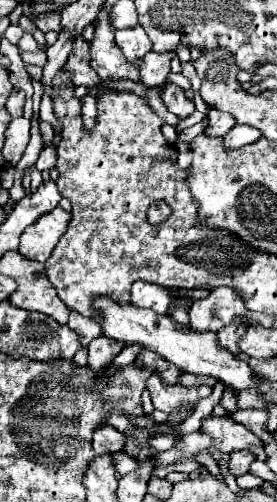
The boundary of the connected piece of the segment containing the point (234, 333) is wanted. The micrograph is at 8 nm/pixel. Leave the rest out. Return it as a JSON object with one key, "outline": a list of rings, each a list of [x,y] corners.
{"outline":[[[236,319],[236,321],[232,321],[230,325],[226,325],[226,327],[222,327],[220,331],[218,331],[218,343],[220,343],[220,347],[224,347],[226,351],[232,351],[232,355],[240,355],[242,351],[240,351],[240,347],[238,347],[238,341],[240,341],[240,337],[244,335],[244,325]]]}

